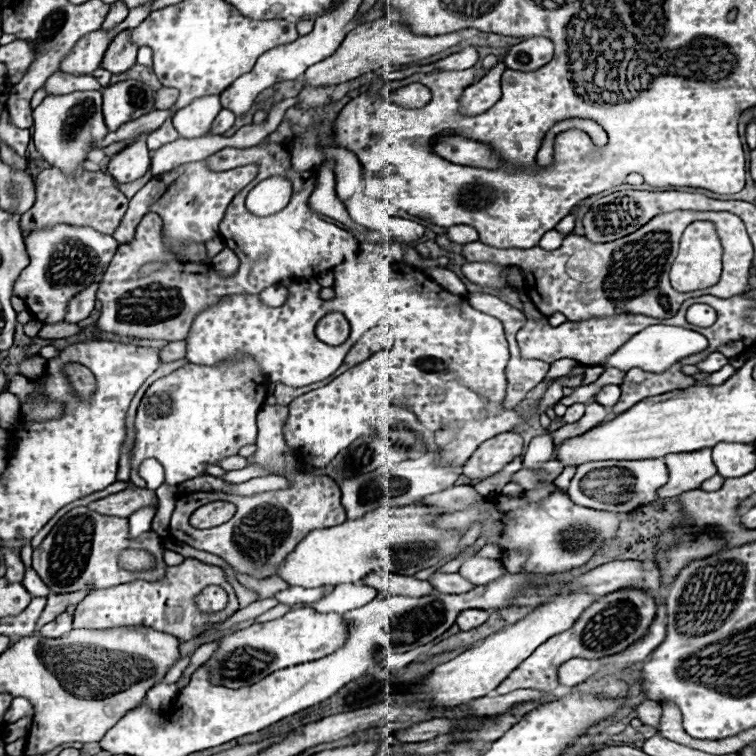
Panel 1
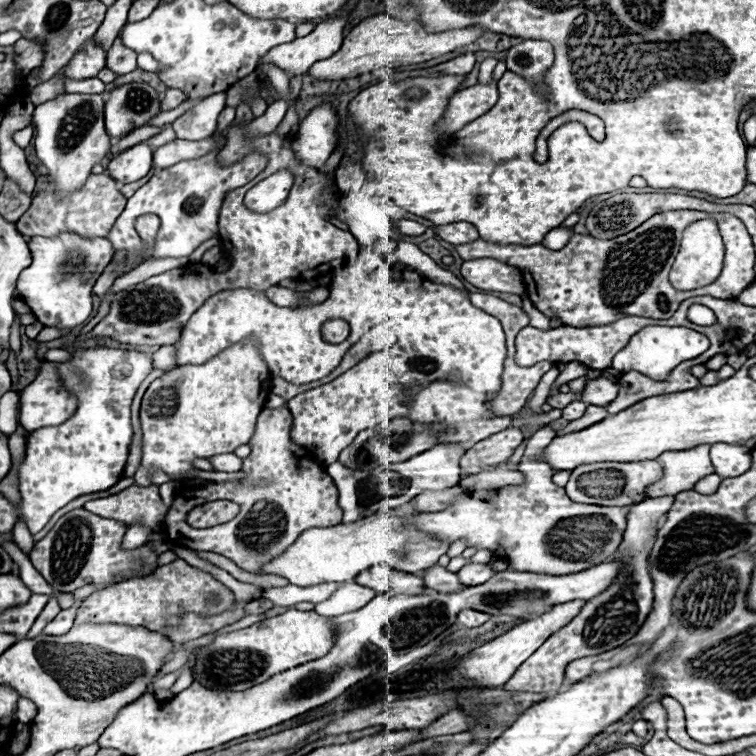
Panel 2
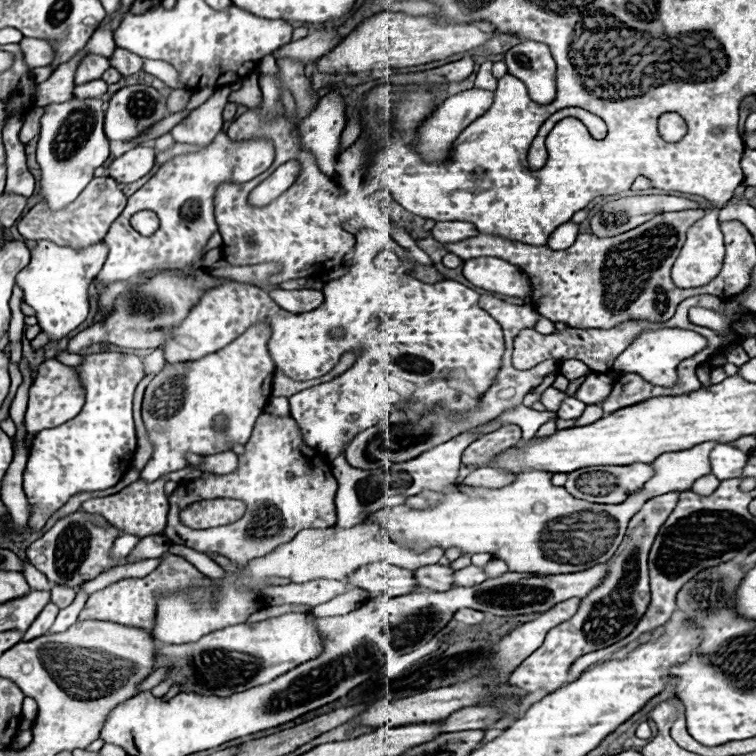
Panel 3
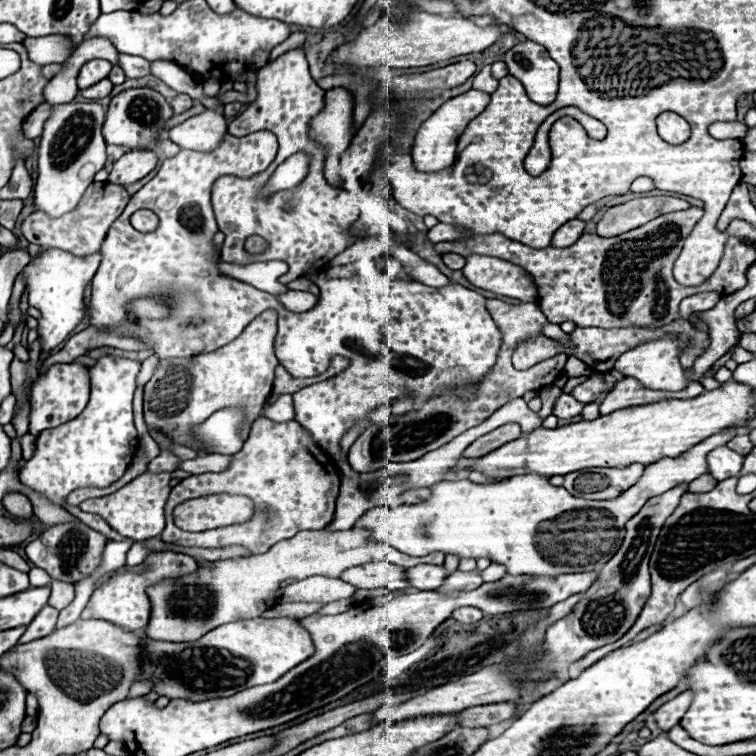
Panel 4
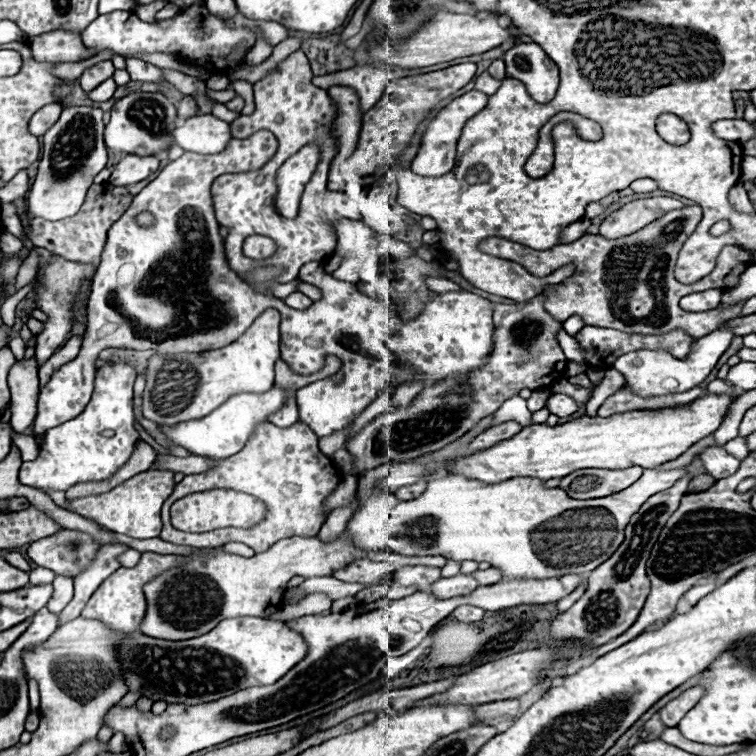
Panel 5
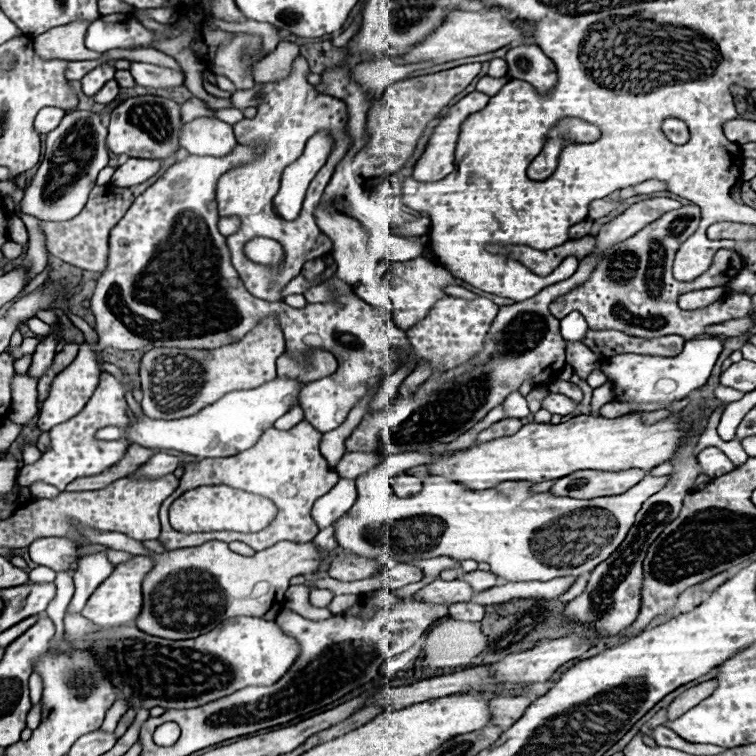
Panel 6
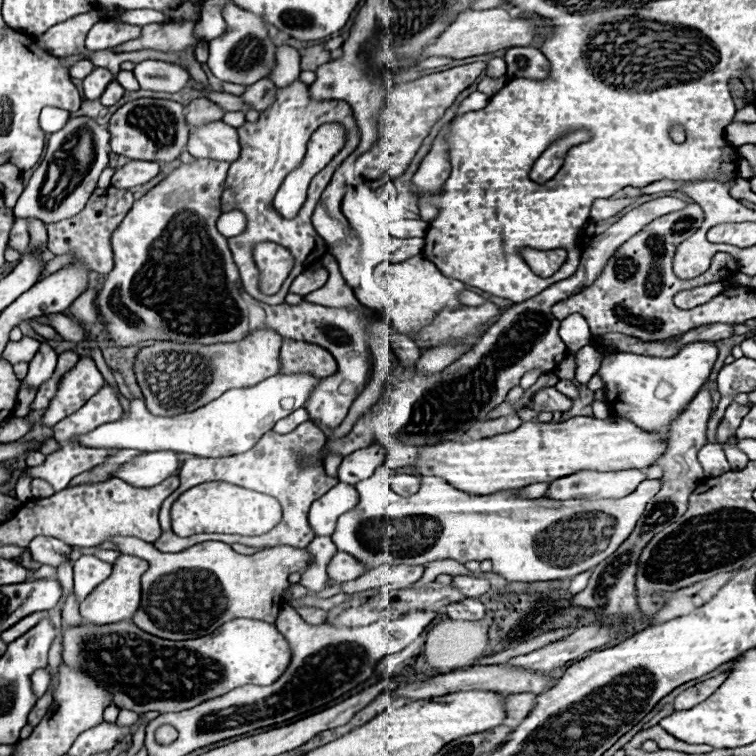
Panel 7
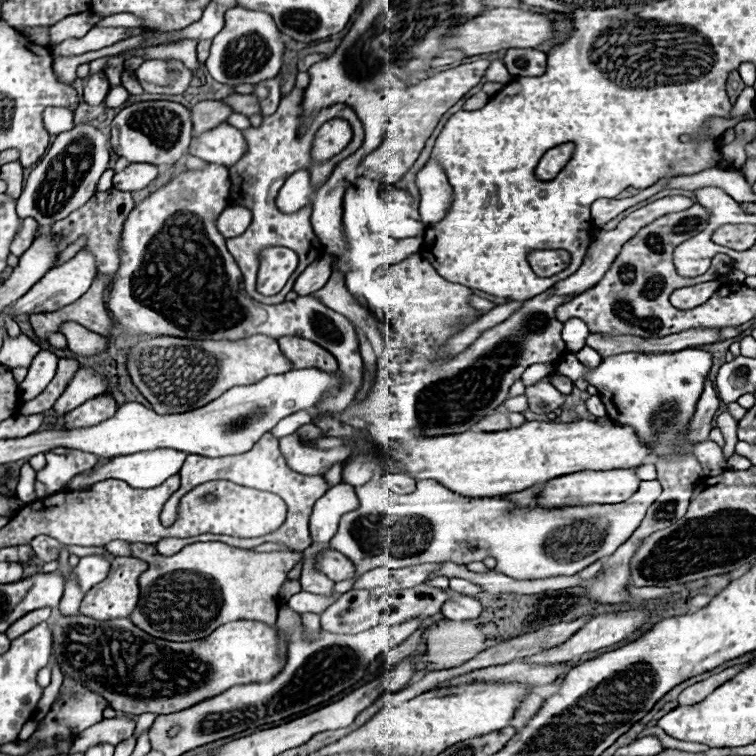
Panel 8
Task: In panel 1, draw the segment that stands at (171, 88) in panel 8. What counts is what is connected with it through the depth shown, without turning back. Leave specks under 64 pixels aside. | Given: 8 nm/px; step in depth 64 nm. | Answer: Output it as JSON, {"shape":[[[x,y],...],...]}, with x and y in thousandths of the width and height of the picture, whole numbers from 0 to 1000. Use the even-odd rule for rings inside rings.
{"shape":[[[164,40],[146,56],[132,89],[146,95],[167,95],[180,85],[180,66],[169,53],[169,40]]]}

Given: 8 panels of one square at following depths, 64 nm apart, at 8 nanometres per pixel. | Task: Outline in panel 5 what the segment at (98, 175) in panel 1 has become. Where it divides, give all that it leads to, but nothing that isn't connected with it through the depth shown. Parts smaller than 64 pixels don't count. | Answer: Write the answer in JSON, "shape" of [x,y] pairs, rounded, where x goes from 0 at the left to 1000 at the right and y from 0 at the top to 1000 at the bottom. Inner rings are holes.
{"shape":[[[124,243],[116,251],[114,267],[101,286],[95,286],[90,291],[77,291],[77,294],[40,291],[40,296],[34,299],[34,312],[45,320],[45,325],[61,328],[74,339],[82,339],[87,344],[106,347],[106,349],[132,352],[143,304],[169,278],[169,270],[175,270],[175,262],[177,259],[164,246],[148,246],[148,243],[130,246],[130,243]]]}

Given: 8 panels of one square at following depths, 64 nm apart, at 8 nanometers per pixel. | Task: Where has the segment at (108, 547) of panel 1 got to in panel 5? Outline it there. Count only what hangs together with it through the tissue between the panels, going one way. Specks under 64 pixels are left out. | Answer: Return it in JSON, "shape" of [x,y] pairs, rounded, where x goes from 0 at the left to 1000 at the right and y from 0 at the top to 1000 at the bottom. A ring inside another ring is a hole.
{"shape":[[[82,701],[74,709],[48,714],[37,725],[37,735],[48,749],[69,754],[74,762],[98,765],[127,735],[132,720],[108,704]]]}

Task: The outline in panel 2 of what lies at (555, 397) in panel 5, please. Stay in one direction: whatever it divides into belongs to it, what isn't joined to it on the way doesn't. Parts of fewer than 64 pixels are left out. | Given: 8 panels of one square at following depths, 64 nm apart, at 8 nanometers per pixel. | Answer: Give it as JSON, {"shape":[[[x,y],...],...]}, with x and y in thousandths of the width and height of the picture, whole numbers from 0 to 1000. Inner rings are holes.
{"shape":[[[759,529],[749,540],[743,540],[743,553],[749,553],[751,558],[757,558],[757,556],[767,553],[772,548],[772,542],[775,542],[775,534],[770,529]]]}

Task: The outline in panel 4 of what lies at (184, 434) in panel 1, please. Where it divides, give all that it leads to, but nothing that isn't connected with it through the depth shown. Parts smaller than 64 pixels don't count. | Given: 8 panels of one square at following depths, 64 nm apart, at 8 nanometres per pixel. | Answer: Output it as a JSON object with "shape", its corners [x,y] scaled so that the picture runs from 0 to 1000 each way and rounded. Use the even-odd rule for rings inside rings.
{"shape":[[[352,410],[333,429],[328,429],[328,434],[307,455],[299,455],[296,460],[288,460],[275,468],[251,471],[251,474],[222,474],[222,476],[214,474],[209,479],[198,505],[190,511],[190,556],[193,556],[193,561],[206,563],[212,571],[217,571],[233,587],[259,593],[259,587],[254,587],[254,582],[249,577],[249,566],[254,566],[254,561],[265,561],[265,556],[272,556],[288,540],[302,540],[307,534],[317,534],[317,537],[323,537],[323,545],[328,553],[328,558],[323,563],[323,579],[325,579],[331,571],[331,561],[344,548],[344,534],[349,534],[349,529],[360,519],[362,487],[368,484],[368,474],[362,468],[362,450],[365,450],[365,439],[368,439],[365,429],[368,429],[368,415],[362,410]],[[214,595],[212,603],[206,603],[206,606],[196,614],[196,624],[201,624],[201,627],[206,627],[206,624],[230,624],[235,611],[238,611],[238,608],[235,608],[228,598]]]}

